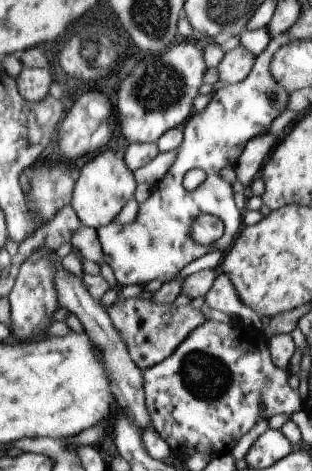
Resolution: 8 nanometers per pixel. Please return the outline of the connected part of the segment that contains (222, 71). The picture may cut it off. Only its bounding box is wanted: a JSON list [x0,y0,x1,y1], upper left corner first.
[216,45,255,86]

